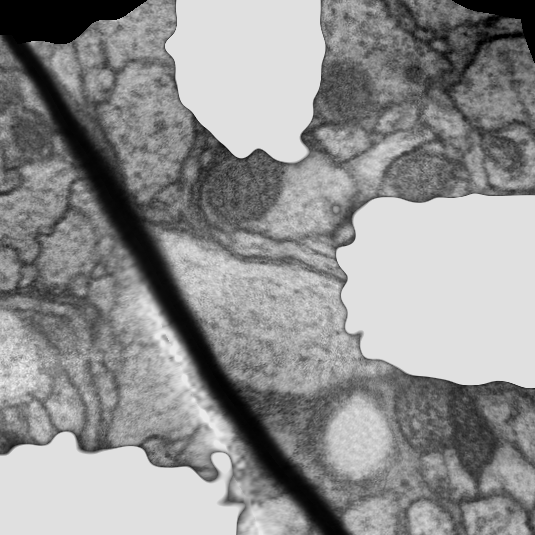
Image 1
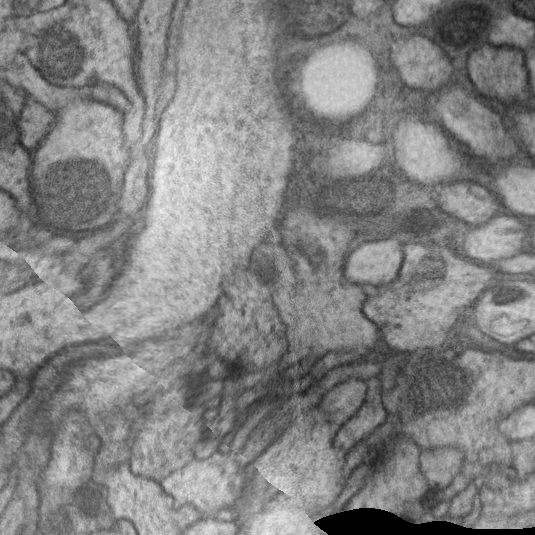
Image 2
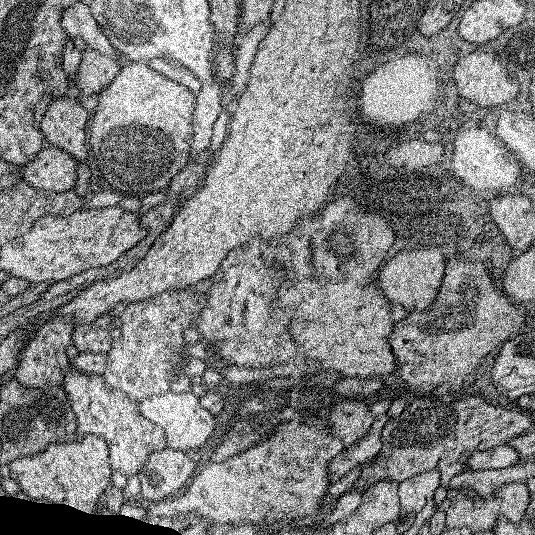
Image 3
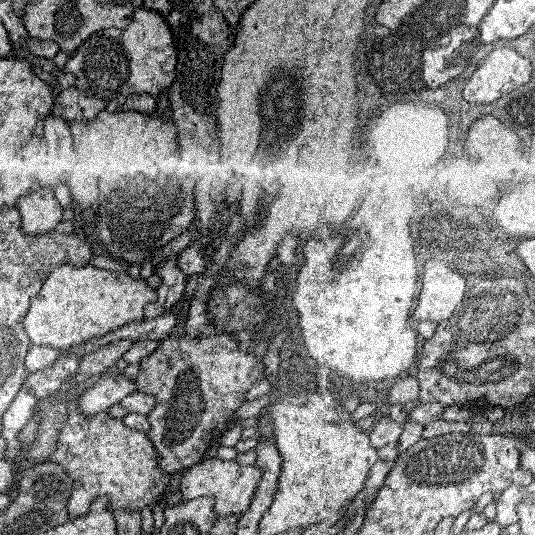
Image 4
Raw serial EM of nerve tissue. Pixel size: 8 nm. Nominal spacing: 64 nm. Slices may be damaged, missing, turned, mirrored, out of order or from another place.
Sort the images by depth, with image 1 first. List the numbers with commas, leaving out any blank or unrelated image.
1, 2, 3, 4

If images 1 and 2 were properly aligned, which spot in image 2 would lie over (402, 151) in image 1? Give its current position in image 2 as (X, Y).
(41, 78)

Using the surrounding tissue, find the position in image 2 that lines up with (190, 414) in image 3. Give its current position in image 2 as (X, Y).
(217, 477)

